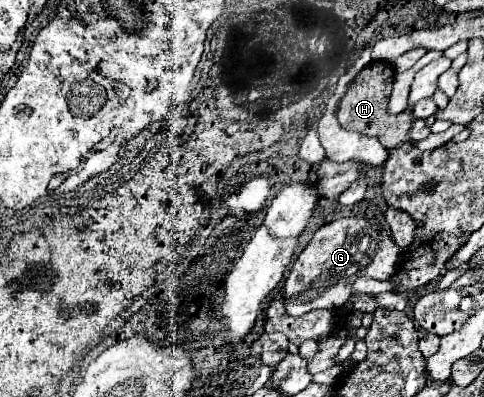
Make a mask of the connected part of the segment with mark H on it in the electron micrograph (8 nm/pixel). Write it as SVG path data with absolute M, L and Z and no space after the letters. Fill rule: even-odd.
M390 62L368 64L352 82L352 86L346 92L346 96L342 98L340 110L338 110L338 120L346 130L356 130L356 132L366 132L368 136L376 136L376 138L380 138L380 144L388 150L398 148L402 142L408 140L408 132L414 122L414 116L410 110L396 114L396 116L386 112L392 84L394 84L394 66Z

